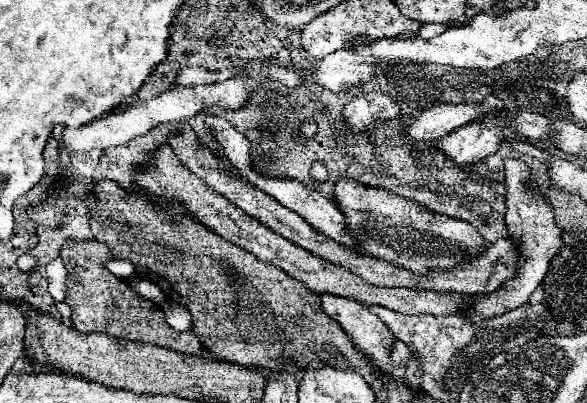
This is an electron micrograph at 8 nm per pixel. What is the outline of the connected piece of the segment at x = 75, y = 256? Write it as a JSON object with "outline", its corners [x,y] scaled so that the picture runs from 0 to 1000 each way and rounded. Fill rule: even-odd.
{"outline":[[[119,596],[119,605],[112,600],[102,620],[102,635],[116,670],[112,754],[123,764],[123,804],[129,819],[177,824],[198,839],[269,854],[313,878],[341,878],[344,849],[327,819],[300,824],[290,814],[279,794],[279,774],[266,754],[235,734],[215,695],[198,690],[177,665],[177,650],[191,645],[191,620],[181,605],[170,605],[167,596]]]}

